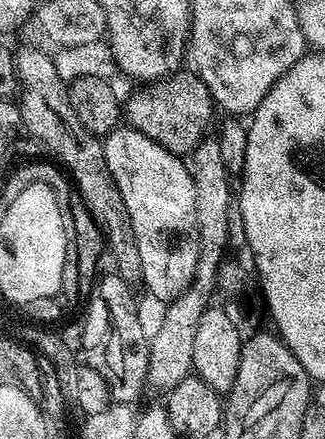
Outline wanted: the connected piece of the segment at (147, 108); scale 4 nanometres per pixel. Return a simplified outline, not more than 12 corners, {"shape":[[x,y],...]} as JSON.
{"shape":[[195,72],[136,88],[122,106],[131,129],[191,155],[212,118]]}

